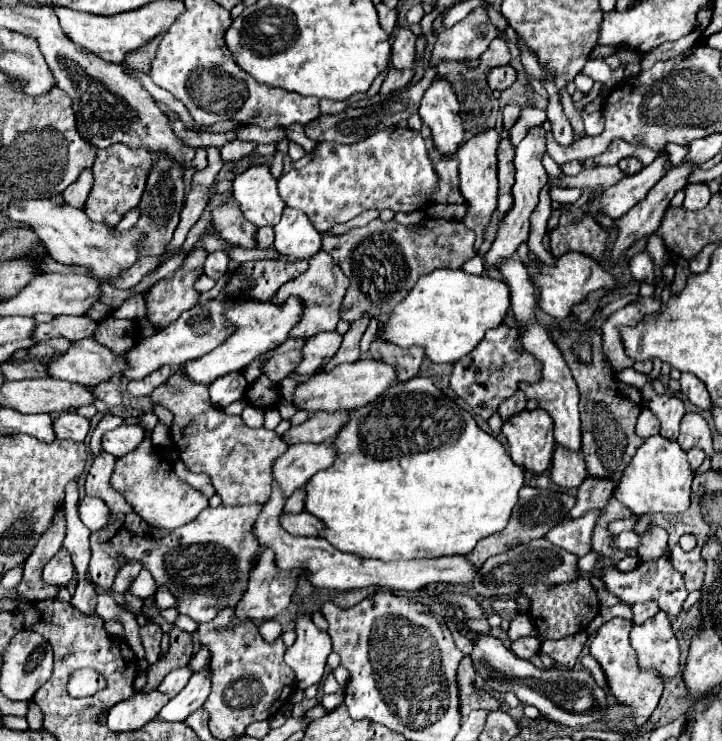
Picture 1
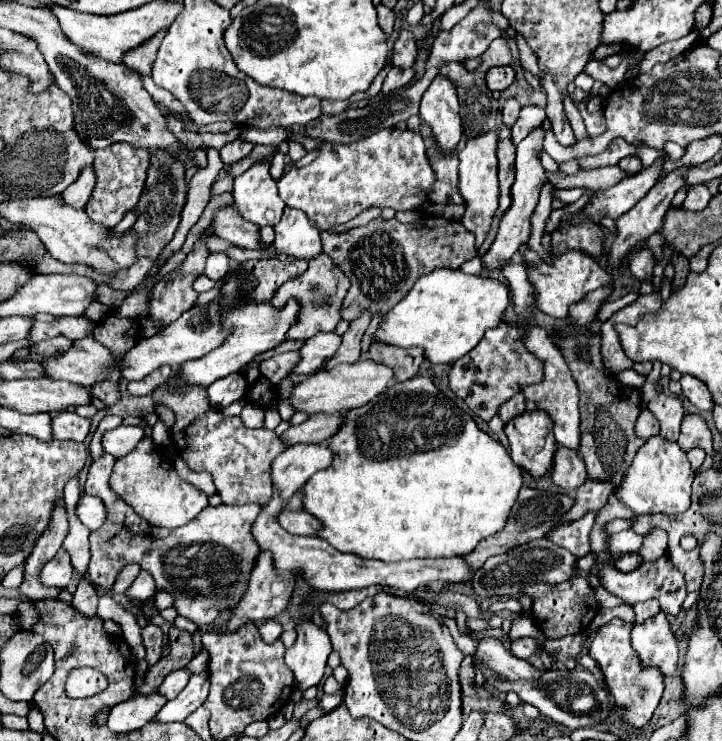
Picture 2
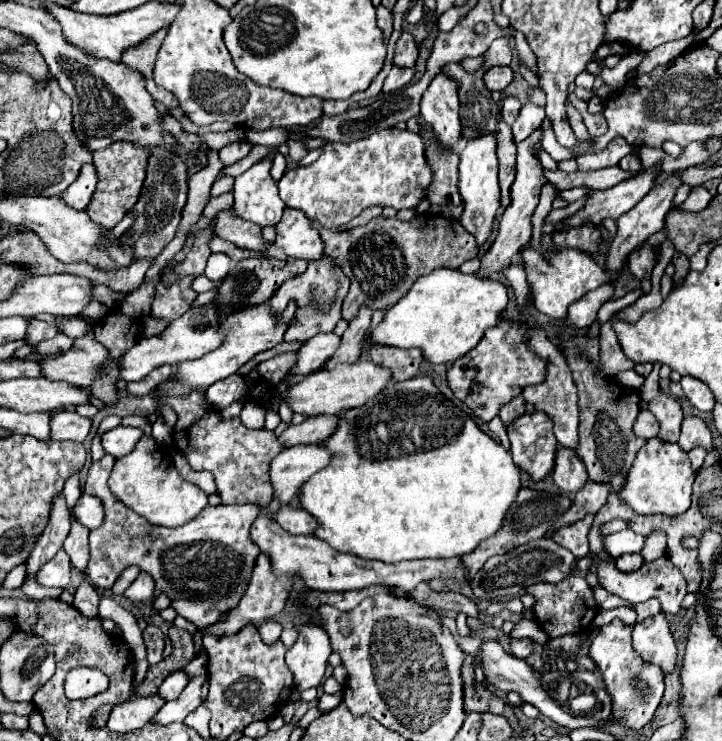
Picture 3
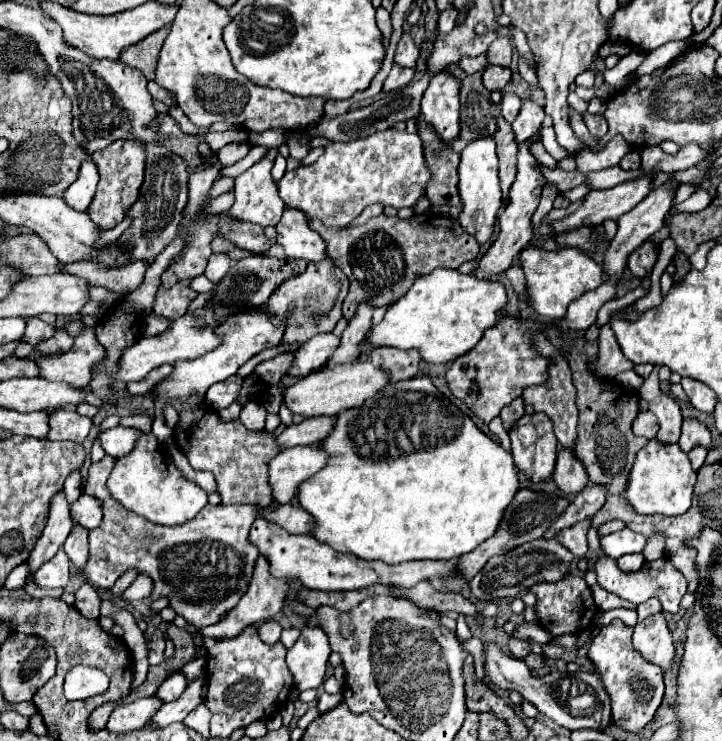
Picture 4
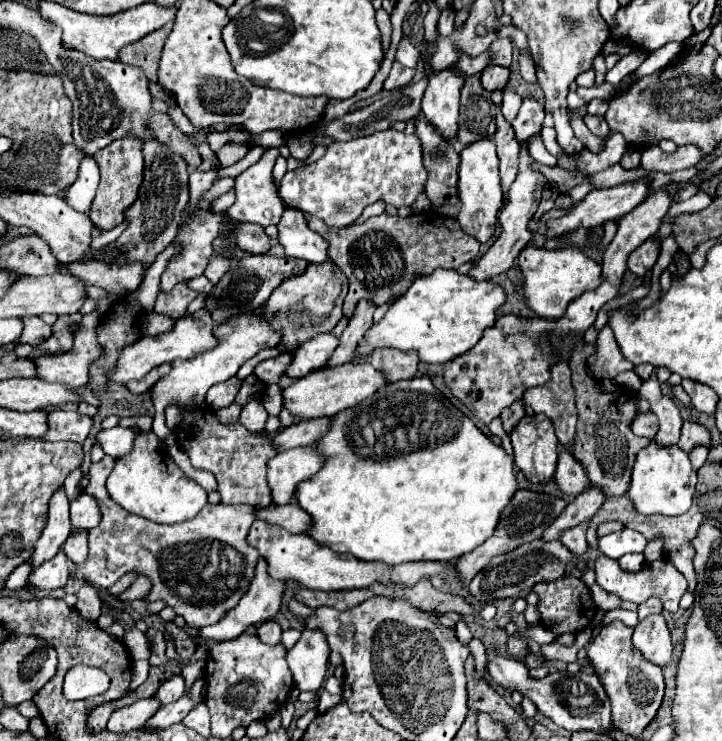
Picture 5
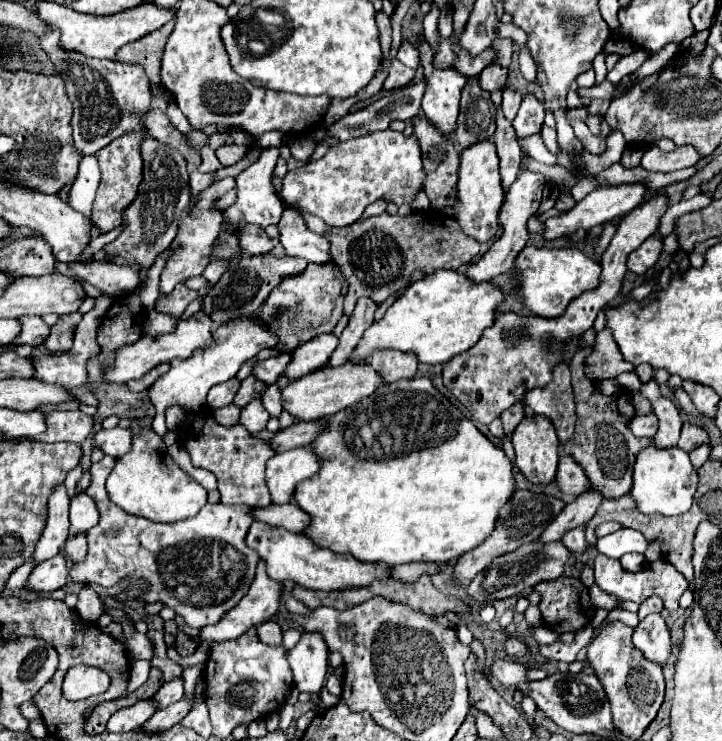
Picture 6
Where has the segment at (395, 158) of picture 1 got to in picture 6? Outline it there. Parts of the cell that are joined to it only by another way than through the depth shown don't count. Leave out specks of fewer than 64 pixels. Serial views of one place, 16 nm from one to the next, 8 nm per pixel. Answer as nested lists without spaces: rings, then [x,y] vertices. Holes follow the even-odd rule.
[[[382,130],[382,132],[366,134],[362,138],[352,138],[346,142],[332,144],[324,158],[308,162],[306,166],[300,166],[296,170],[290,170],[282,180],[284,182],[282,196],[290,206],[302,208],[302,210],[322,218],[328,226],[350,226],[356,220],[360,220],[360,216],[364,214],[368,204],[376,202],[382,196],[388,202],[394,202],[398,206],[410,204],[414,200],[416,192],[422,190],[422,180],[424,180],[422,152],[420,152],[416,136],[404,136],[402,132]]]

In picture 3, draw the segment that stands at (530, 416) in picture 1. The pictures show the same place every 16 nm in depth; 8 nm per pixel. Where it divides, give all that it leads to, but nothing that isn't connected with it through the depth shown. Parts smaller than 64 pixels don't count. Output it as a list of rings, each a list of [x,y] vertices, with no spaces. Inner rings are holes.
[[[544,412],[520,416],[508,428],[514,464],[530,474],[534,482],[544,480],[554,470],[558,440],[552,432],[552,420]]]

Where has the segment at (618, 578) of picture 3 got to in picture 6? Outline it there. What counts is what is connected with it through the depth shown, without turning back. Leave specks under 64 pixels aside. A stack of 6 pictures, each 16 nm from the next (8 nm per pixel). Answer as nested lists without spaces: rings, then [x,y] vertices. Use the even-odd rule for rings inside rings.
[[[604,554],[596,556],[596,564],[594,564],[594,582],[608,594],[616,596],[618,600],[630,600],[630,602],[644,602],[646,598],[650,598],[652,594],[660,596],[664,600],[664,608],[668,610],[678,610],[678,600],[684,594],[684,590],[688,588],[688,580],[684,576],[680,576],[680,572],[676,572],[676,568],[672,568],[672,564],[668,564],[666,560],[658,560],[652,564],[646,564],[642,568],[642,572],[628,572],[620,566],[620,560],[616,558],[608,558]]]

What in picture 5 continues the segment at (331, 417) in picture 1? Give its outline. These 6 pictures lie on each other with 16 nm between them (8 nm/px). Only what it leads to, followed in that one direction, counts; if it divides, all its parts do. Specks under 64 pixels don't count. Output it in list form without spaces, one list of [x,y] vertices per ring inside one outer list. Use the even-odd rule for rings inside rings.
[[[314,418],[314,420],[302,420],[298,424],[292,424],[290,428],[284,428],[280,434],[274,436],[274,446],[278,452],[296,448],[296,446],[312,446],[326,430],[330,428],[330,420],[326,418]]]

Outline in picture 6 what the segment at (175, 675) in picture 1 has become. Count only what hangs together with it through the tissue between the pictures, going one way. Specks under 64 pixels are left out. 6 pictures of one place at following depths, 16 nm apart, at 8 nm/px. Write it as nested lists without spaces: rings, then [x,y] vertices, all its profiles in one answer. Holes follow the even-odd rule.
[[[182,678],[174,680],[172,684],[164,684],[154,694],[154,700],[158,702],[158,710],[162,710],[162,708],[166,708],[166,706],[170,706],[174,702],[178,702],[182,698],[182,694],[184,694],[184,682],[182,682]]]

